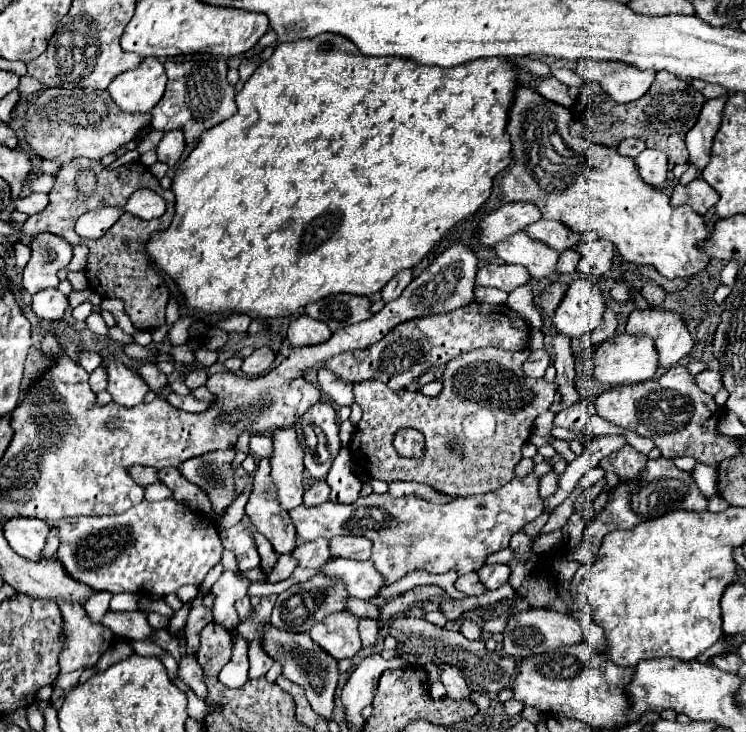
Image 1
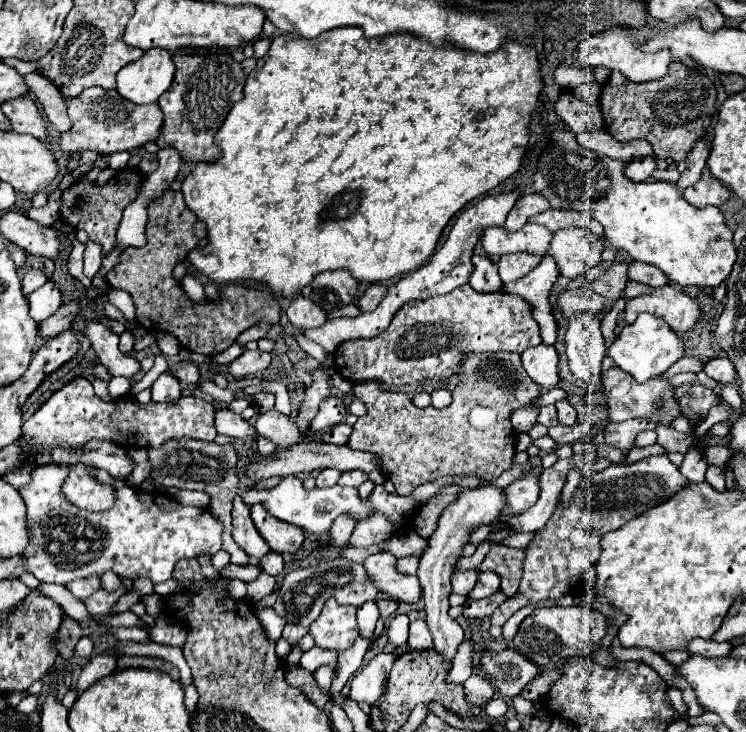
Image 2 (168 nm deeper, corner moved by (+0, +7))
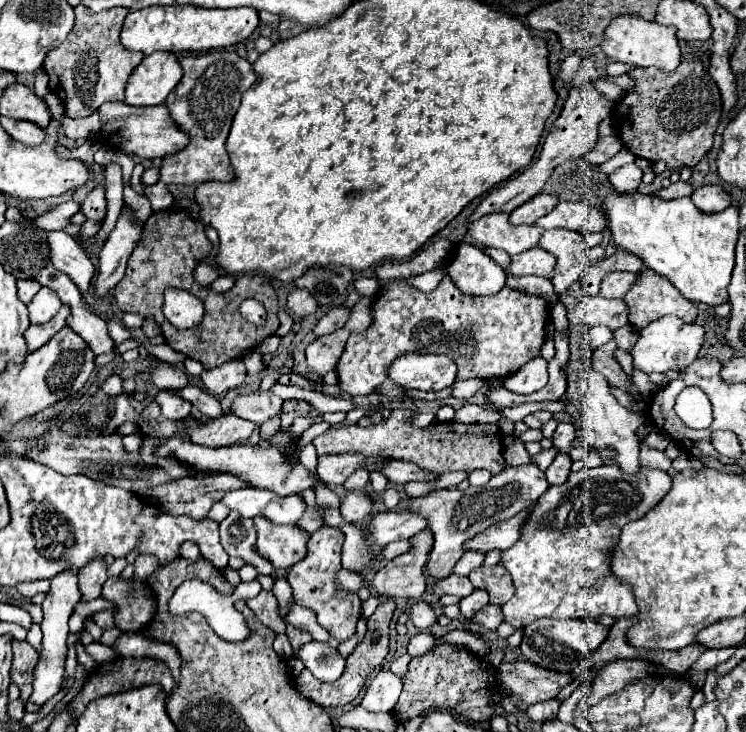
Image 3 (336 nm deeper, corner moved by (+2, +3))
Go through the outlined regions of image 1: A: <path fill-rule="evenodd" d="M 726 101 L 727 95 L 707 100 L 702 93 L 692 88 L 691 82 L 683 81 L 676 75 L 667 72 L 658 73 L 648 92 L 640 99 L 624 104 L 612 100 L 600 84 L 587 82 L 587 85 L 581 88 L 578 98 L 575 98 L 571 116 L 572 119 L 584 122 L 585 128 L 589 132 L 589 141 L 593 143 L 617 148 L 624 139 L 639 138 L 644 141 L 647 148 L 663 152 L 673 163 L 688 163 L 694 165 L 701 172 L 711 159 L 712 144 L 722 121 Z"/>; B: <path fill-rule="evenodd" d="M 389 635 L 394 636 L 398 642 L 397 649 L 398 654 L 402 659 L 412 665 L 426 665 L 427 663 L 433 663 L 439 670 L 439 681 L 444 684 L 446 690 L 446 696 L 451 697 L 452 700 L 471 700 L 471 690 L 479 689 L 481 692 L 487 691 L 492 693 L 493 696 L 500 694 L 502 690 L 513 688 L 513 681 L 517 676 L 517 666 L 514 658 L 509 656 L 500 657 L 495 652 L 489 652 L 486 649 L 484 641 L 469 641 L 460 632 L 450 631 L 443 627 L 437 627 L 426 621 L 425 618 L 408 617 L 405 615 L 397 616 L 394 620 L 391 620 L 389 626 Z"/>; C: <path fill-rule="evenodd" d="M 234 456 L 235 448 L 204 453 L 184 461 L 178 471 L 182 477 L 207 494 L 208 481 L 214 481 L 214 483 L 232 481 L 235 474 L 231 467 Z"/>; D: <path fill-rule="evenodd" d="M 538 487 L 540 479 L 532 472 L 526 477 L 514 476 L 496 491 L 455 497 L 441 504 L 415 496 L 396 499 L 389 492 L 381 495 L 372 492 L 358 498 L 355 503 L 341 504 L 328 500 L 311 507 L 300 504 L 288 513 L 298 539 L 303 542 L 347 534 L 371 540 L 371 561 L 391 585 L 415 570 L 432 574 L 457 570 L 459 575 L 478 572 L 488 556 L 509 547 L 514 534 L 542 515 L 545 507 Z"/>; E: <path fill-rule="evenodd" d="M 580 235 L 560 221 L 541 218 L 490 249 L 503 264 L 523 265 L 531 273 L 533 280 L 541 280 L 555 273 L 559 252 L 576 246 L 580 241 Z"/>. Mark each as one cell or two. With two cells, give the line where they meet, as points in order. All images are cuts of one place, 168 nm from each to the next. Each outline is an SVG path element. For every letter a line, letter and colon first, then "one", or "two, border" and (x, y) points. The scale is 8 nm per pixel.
A: two, border (706, 99), (695, 122), (684, 137), (689, 163)
B: two, border (436, 665), (439, 662), (451, 663), (472, 688)
C: one
D: one
E: two, border (524, 231), (541, 240), (558, 252)

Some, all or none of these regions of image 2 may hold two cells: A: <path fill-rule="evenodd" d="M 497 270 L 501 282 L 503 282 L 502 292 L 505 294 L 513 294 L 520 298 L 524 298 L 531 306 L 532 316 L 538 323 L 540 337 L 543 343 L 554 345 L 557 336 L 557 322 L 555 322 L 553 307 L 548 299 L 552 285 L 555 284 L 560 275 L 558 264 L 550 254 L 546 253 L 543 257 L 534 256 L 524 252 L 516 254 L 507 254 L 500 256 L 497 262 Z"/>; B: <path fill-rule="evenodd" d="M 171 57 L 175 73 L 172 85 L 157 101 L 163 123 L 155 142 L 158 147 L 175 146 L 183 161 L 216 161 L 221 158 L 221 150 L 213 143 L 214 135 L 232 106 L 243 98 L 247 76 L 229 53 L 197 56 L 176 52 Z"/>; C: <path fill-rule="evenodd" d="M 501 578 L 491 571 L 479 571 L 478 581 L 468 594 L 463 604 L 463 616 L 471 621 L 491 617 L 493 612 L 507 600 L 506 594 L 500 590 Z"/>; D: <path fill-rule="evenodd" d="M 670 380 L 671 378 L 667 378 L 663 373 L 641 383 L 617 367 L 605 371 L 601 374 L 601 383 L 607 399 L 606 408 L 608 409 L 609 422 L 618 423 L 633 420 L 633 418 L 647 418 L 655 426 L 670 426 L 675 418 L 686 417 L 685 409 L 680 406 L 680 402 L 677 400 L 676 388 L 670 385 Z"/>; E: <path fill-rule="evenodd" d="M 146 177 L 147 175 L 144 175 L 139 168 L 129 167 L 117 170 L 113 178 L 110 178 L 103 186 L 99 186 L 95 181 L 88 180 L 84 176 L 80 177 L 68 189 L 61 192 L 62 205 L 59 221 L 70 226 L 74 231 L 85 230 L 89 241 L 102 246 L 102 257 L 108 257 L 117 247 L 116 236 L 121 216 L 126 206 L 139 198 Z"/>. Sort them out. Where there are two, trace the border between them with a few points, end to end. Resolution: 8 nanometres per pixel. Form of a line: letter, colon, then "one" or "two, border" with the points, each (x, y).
A: two, border (541, 257), (530, 271), (515, 280), (503, 284)
B: one
C: two, border (499, 591), (495, 591), (480, 599), (468, 597)
D: one
E: one

